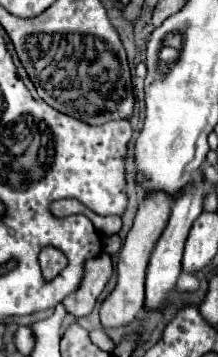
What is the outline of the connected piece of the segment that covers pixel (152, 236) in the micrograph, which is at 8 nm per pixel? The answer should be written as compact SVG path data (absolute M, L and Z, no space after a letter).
M150 190L150 194L144 194L144 198L140 200L138 212L134 218L134 226L128 232L124 246L120 250L118 284L116 284L114 292L100 306L100 324L104 328L124 328L140 316L140 312L144 308L144 276L146 276L148 260L154 252L154 246L156 246L160 234L166 228L174 200L176 200L176 196L170 196L168 192L164 194L164 190Z

